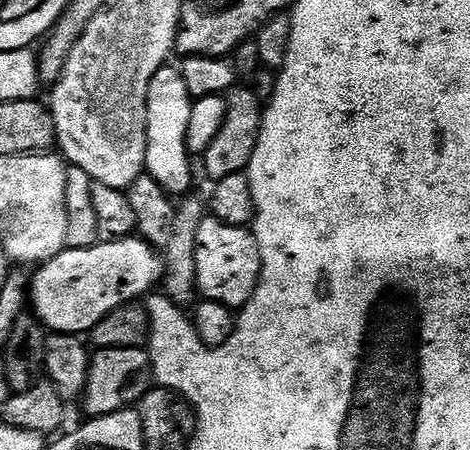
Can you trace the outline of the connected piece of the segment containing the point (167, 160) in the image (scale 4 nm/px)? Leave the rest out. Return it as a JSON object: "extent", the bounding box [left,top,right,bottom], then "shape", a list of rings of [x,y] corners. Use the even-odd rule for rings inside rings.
{"extent":[145,64,194,196],"shape":[[[166,64],[155,72],[151,84],[147,88],[147,156],[145,170],[170,196],[185,196],[190,193],[189,185],[193,182],[193,166],[187,148],[187,124],[191,120],[191,108],[194,99],[187,92],[187,84],[183,84],[183,76],[176,65]]]}

